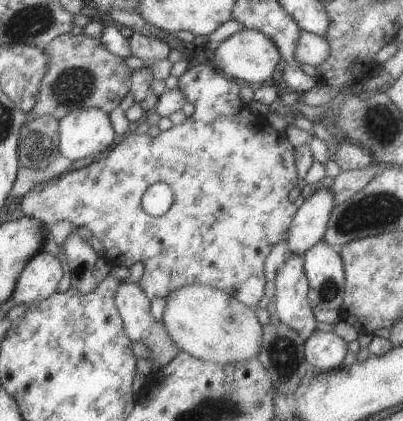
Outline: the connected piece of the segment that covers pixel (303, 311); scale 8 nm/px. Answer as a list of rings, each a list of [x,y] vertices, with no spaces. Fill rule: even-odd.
[[[286,255],[283,267],[280,267],[274,279],[276,287],[275,310],[278,319],[294,329],[298,334],[315,330],[313,309],[307,299],[308,281],[303,269],[303,255]]]

